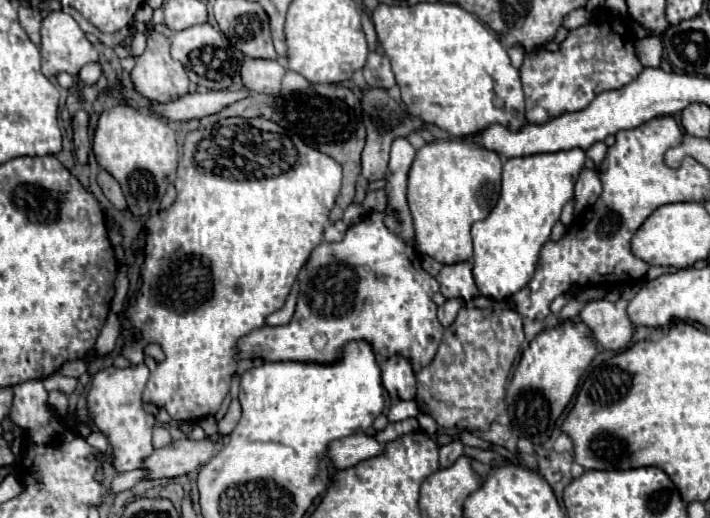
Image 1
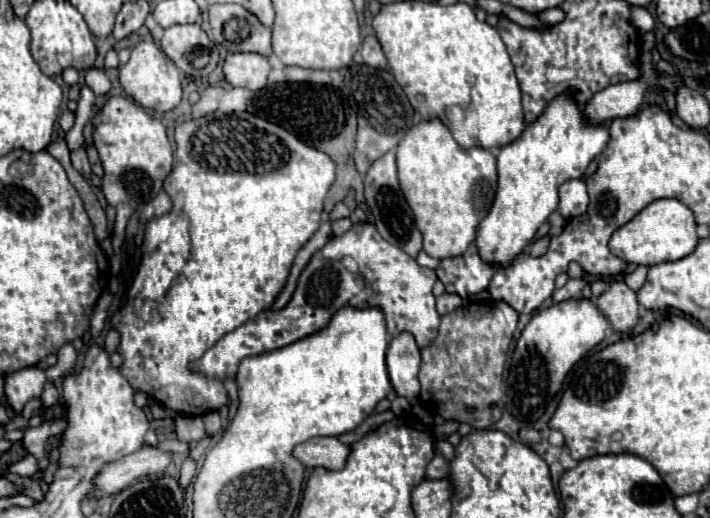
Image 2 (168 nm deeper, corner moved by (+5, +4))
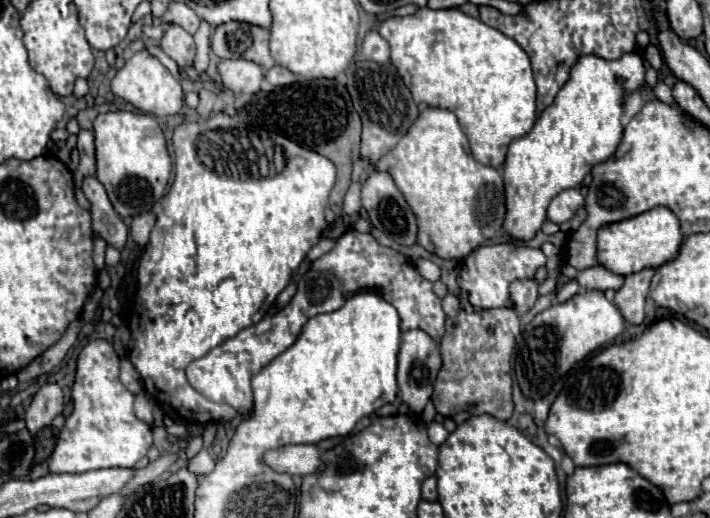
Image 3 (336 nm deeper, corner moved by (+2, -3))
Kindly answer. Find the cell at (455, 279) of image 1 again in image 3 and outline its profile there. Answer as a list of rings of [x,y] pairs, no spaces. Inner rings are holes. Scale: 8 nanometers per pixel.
[[[494,244],[476,248],[464,262],[458,274],[458,284],[462,293],[468,294],[472,306],[478,308],[504,308],[512,306],[508,300],[508,286],[516,278],[530,278],[534,272],[546,264],[546,256],[540,248],[528,248],[524,244]]]

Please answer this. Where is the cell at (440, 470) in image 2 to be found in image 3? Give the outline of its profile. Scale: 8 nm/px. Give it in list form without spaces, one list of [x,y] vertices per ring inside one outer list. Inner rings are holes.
[[[430,476],[422,484],[422,498],[424,500],[438,500],[438,490],[436,490],[436,476]]]

